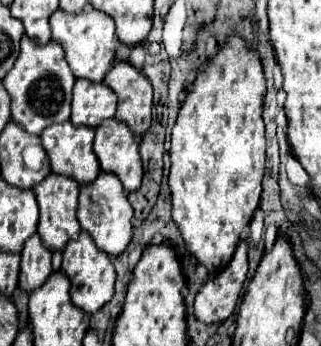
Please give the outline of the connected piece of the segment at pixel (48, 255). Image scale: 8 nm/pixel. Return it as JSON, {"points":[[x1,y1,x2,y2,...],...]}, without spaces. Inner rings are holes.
{"points":[[34,234,22,250,22,260,20,260,20,278,18,278,18,288,26,294,34,292,36,288,40,288,40,284,44,284,44,280,48,280,48,276,52,274,52,252,48,252,48,248,44,248,44,244,40,242,38,234]]}

